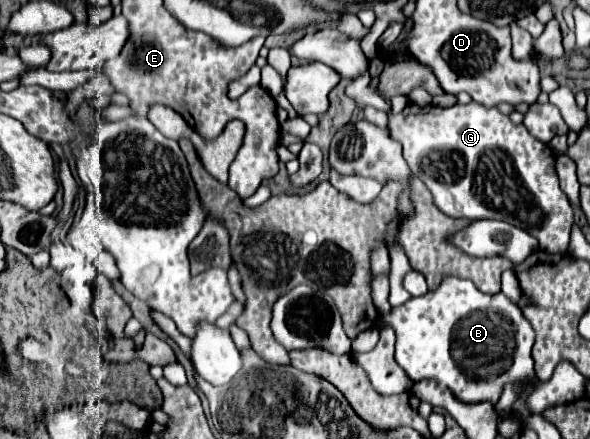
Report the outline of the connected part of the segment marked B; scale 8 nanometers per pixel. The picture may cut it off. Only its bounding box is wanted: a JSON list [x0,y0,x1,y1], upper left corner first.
[378,277,536,419]

